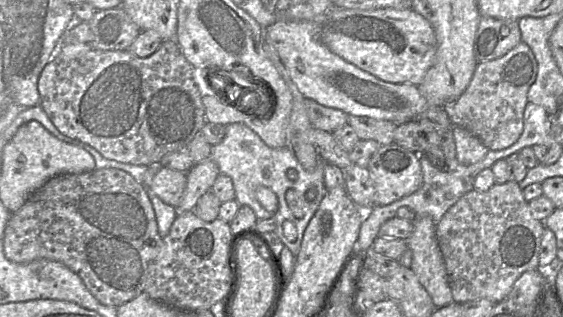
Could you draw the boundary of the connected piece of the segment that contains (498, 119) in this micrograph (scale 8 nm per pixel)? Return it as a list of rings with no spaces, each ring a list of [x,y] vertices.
[[[520,42],[500,58],[478,62],[465,91],[444,107],[453,126],[465,128],[490,150],[513,145],[523,131],[528,90],[537,77],[538,65],[527,44]]]

